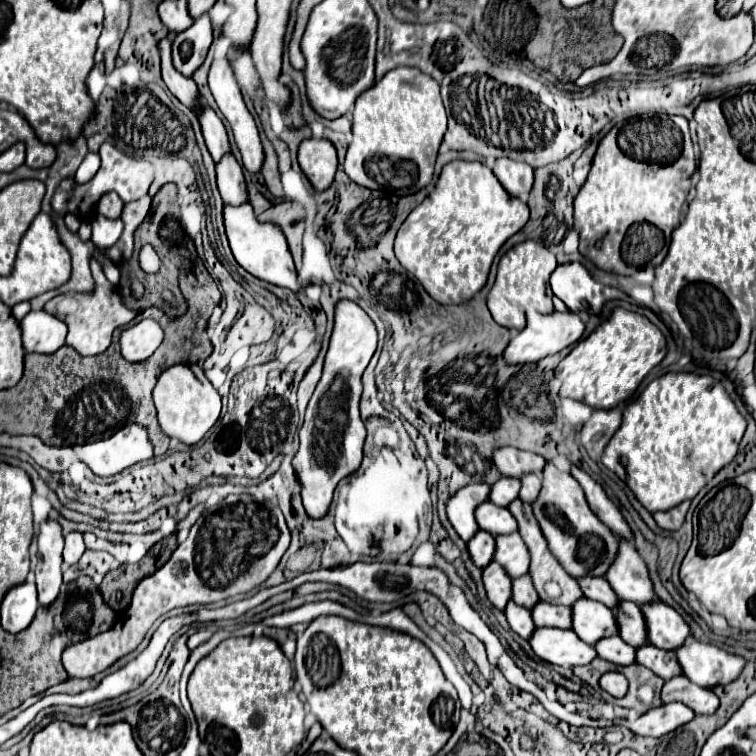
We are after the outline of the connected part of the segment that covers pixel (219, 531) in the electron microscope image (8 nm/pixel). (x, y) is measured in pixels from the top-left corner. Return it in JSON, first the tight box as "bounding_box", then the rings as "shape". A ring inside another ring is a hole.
{"bounding_box":[62,494,290,678],"shape":[[[230,494],[222,504],[208,508],[172,558],[136,586],[124,618],[120,618],[114,628],[64,650],[62,662],[68,676],[92,678],[104,672],[116,660],[138,648],[150,626],[172,608],[212,604],[250,592],[272,576],[288,546],[290,530],[278,506],[268,500],[256,500],[252,494]]]}

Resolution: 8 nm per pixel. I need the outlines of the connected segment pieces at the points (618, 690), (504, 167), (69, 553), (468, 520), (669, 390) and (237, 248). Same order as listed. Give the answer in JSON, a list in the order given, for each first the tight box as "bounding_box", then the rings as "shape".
[{"bounding_box":[600,672,628,698],"shape":[[[606,672],[600,678],[600,686],[614,698],[624,698],[628,692],[628,684],[626,684],[626,678],[622,676],[622,672]]]},{"bounding_box":[492,158,532,198],"shape":[[[496,158],[492,164],[492,172],[502,182],[502,186],[518,198],[526,198],[532,188],[532,166],[524,162],[514,162],[510,158]]]},{"bounding_box":[64,532,86,566],"shape":[[[70,532],[66,536],[66,546],[64,546],[64,564],[66,566],[72,566],[80,560],[80,556],[84,554],[86,546],[84,546],[84,540],[82,540],[82,534],[80,532]]]},{"bounding_box":[446,484,490,542],"shape":[[[468,484],[466,488],[462,488],[460,492],[456,492],[448,504],[446,504],[446,512],[448,512],[448,520],[452,522],[454,530],[460,534],[460,538],[464,542],[470,542],[474,538],[474,534],[480,530],[474,510],[478,508],[478,504],[488,502],[490,500],[490,486],[488,484]]]},{"bounding_box":[602,372,746,512],"shape":[[[668,372],[652,380],[636,402],[624,408],[624,420],[608,442],[602,464],[616,472],[650,512],[670,510],[676,504],[694,498],[718,470],[730,464],[738,452],[738,444],[746,432],[746,418],[738,412],[730,394],[720,380],[692,372]]]},{"bounding_box":[224,204,302,292],"shape":[[[242,204],[238,208],[224,206],[224,224],[226,224],[226,236],[230,242],[232,254],[244,270],[248,270],[252,276],[256,276],[264,282],[270,282],[274,286],[290,288],[292,292],[302,290],[302,286],[298,284],[298,272],[296,272],[294,260],[292,260],[292,254],[288,250],[286,238],[278,224],[258,222],[250,204]]]}]

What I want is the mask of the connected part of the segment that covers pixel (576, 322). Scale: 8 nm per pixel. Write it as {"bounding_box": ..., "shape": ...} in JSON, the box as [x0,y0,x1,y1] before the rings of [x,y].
{"bounding_box":[504,310,584,364],"shape":[[[534,310],[526,312],[526,328],[518,332],[518,336],[514,336],[510,340],[510,344],[504,350],[504,360],[506,364],[534,364],[546,356],[552,356],[560,350],[564,350],[566,346],[574,344],[580,340],[584,332],[584,324],[578,318],[576,312],[552,312],[552,314],[538,314]]]}

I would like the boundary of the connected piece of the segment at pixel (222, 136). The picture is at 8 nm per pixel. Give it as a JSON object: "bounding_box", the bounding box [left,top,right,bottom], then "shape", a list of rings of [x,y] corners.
{"bounding_box":[198,108,230,162],"shape":[[[204,108],[204,114],[198,120],[202,126],[202,134],[204,134],[208,152],[212,154],[214,162],[220,162],[222,156],[230,154],[230,140],[228,140],[222,120],[216,116],[216,112],[212,108]]]}

